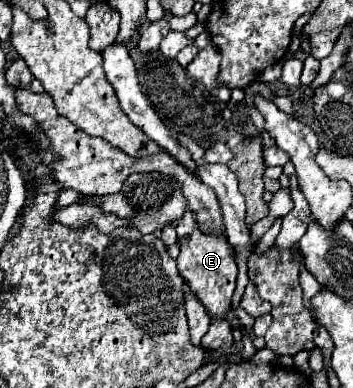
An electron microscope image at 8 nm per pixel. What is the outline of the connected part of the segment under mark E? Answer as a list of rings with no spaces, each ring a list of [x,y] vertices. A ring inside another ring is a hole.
[[[186,211],[182,219],[174,223],[174,229],[178,233],[178,245],[180,245],[180,257],[176,259],[178,271],[184,277],[184,281],[190,283],[192,291],[198,295],[202,305],[208,309],[212,317],[224,317],[230,309],[230,299],[236,287],[236,275],[238,267],[234,261],[234,249],[230,247],[228,239],[218,235],[208,235],[200,229],[196,215],[192,211]]]

